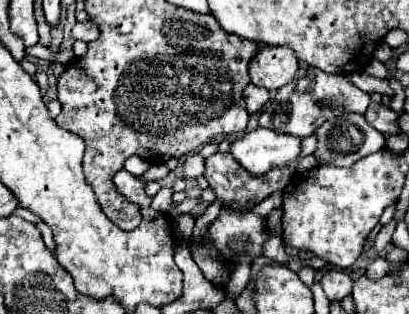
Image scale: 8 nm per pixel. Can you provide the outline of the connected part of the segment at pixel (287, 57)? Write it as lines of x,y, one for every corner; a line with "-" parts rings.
259,44
253,60
249,62
251,82
267,90
279,90
281,86
289,84
297,70
299,66
295,52
285,46

